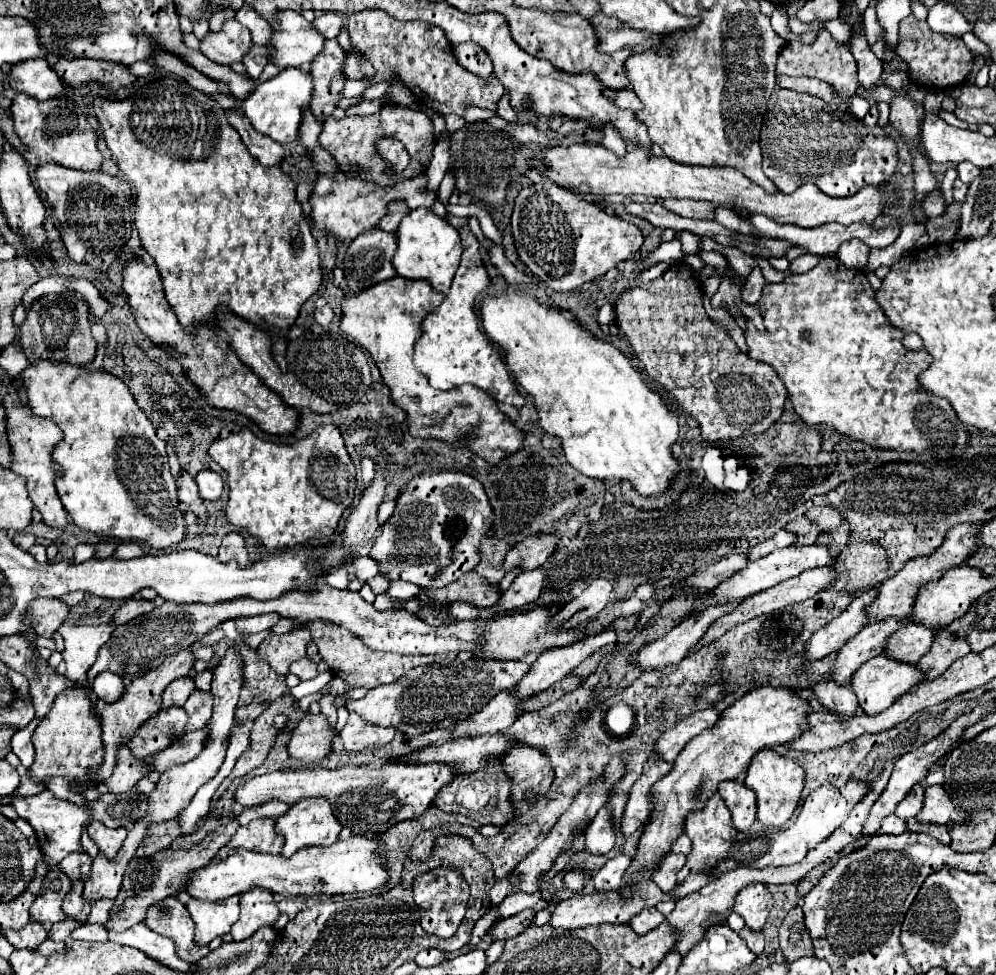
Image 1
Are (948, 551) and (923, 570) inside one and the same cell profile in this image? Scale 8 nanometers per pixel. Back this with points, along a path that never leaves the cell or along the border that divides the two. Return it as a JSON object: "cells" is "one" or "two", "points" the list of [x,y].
{"cells":"one","points":[[938,565]]}

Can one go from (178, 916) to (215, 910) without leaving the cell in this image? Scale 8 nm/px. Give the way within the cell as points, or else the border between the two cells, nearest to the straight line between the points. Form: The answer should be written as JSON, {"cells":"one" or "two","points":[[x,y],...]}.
{"cells":"two","points":[[185,904],[186,909],[190,912],[191,918],[194,920],[195,923],[194,943],[197,943],[199,946],[208,946]]}

